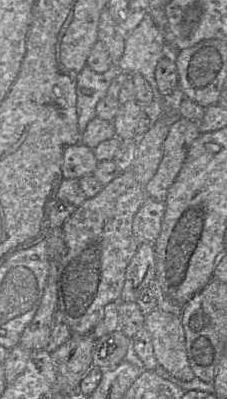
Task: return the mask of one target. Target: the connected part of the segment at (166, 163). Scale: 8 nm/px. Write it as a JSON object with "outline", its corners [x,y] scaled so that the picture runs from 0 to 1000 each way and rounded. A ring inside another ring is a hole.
{"outline":[[[789,293],[722,353],[700,419],[639,466],[652,496],[727,506],[740,474],[797,429],[846,358],[881,341],[881,308]]]}

